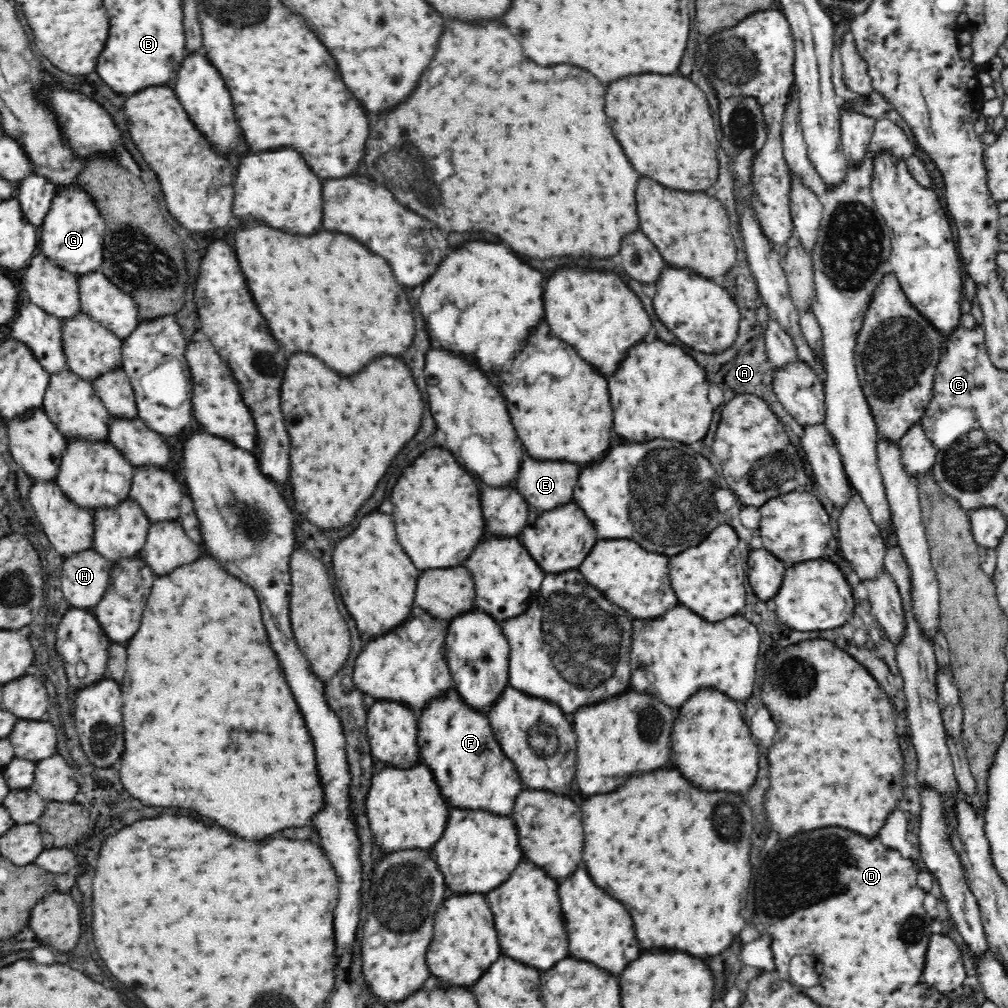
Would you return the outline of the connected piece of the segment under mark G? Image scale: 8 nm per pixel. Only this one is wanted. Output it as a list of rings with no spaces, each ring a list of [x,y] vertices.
[[[74,182],[58,190],[52,199],[50,210],[39,230],[38,251],[61,269],[80,277],[102,271],[105,227],[99,208],[88,193]]]

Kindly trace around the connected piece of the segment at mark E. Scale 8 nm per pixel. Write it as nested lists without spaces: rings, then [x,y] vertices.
[[[528,458],[522,462],[514,487],[530,508],[554,510],[564,502],[573,502],[572,488],[576,486],[581,469],[568,462],[538,462]]]

